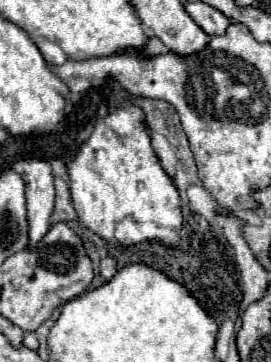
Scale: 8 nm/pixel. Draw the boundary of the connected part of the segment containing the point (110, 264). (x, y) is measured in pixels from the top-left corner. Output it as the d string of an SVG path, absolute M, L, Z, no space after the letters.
M104 256L102 262L100 262L100 274L102 274L102 278L110 280L110 278L116 274L116 270L118 270L116 260L114 260L112 256Z

